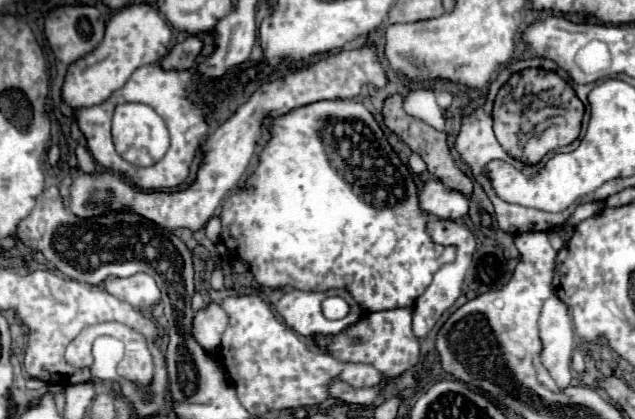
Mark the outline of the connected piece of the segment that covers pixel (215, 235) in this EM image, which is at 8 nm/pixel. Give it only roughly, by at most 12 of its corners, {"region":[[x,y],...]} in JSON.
{"region":[[212,217],[204,230],[213,242],[220,240],[221,221]]}

